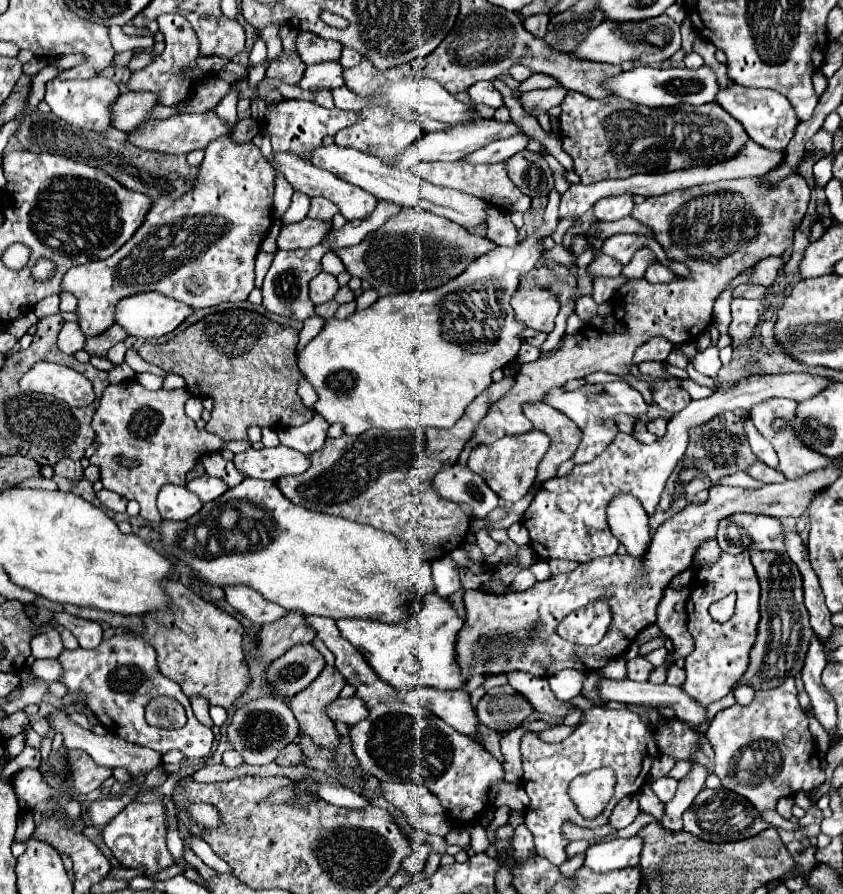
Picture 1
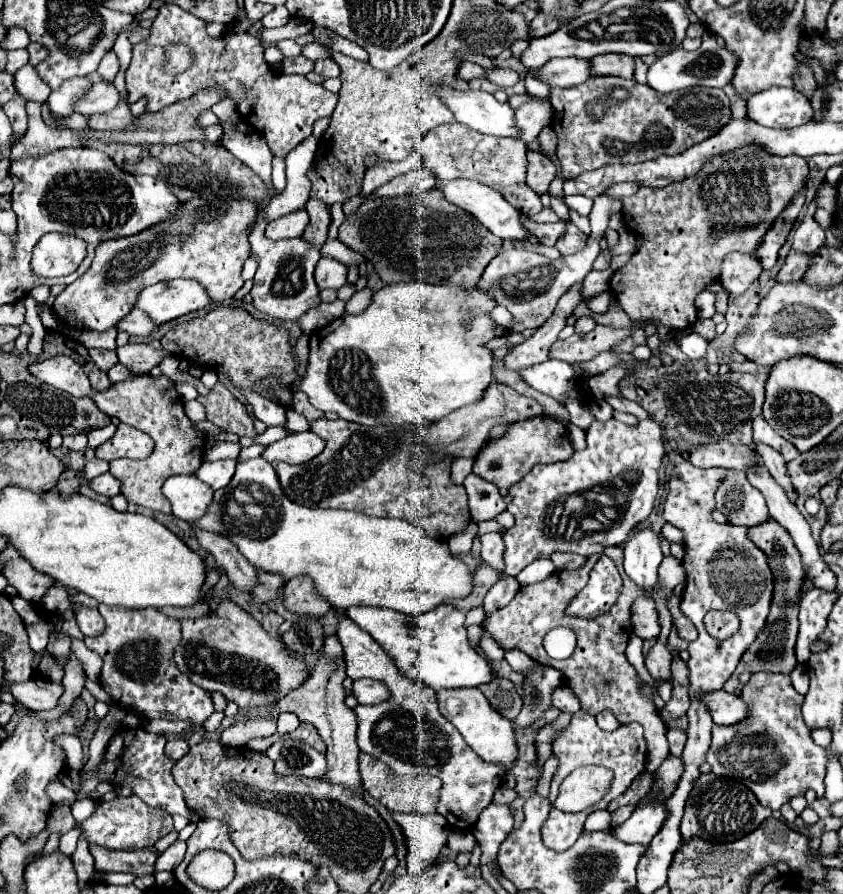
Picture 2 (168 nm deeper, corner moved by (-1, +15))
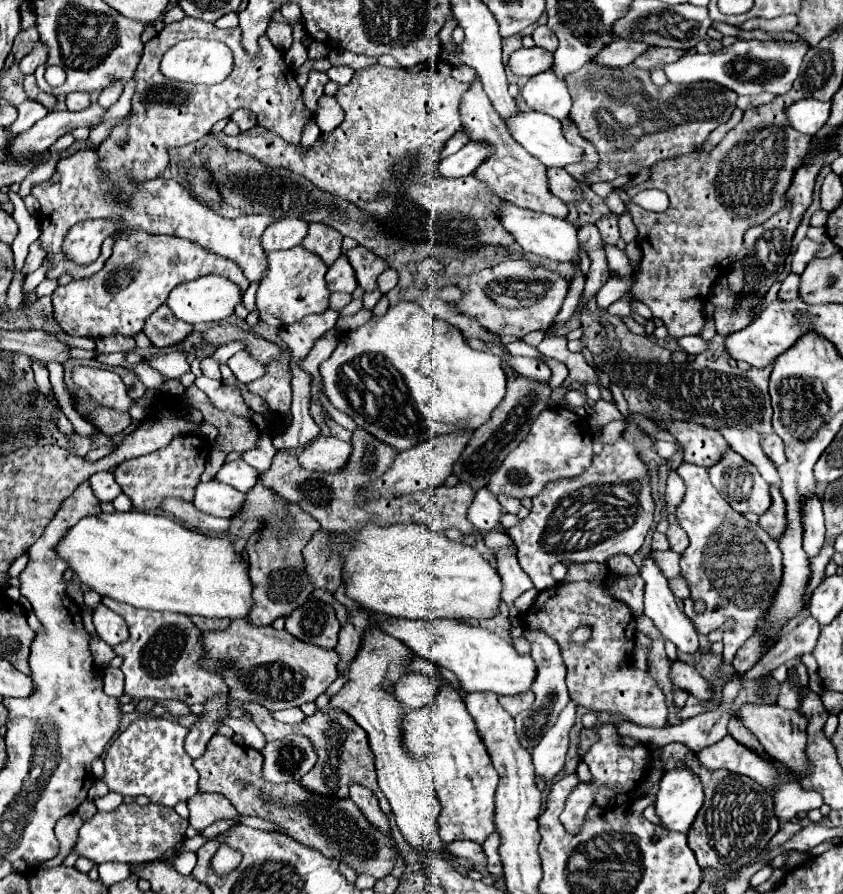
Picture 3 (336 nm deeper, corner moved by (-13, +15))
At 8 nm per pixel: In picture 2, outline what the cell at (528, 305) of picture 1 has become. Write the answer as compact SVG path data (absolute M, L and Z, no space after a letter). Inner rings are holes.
M594 236L588 238L588 244L580 252L570 256L560 256L558 260L550 260L530 250L518 250L518 248L502 250L488 264L476 286L488 292L488 296L492 296L492 300L496 300L498 306L504 306L512 314L512 326L508 328L508 332L538 328L540 324L544 324L544 320L548 320L548 316L552 316L560 296L572 284L584 280L584 276L592 270L592 262L596 260L598 254L600 254L600 246Z

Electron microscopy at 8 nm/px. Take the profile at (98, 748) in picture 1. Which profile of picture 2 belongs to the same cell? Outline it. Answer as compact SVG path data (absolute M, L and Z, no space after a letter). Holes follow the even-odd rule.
M32 678L28 682L20 684L6 684L8 692L16 698L18 704L24 704L26 708L38 712L38 710L50 710L58 704L58 698L64 692L62 684L50 682L46 678Z

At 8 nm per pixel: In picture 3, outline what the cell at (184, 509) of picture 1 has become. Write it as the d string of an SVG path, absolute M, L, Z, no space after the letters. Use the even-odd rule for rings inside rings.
M218 480L200 482L196 486L194 506L206 514L232 518L240 510L242 504L244 504L244 494L236 492L236 488L222 484Z

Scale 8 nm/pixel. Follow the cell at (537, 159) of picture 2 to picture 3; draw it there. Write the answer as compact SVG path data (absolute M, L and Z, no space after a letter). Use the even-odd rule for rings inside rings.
M548 168L548 188L554 196L558 196L564 202L576 202L582 198L582 192L576 184L576 180L564 170L564 168Z

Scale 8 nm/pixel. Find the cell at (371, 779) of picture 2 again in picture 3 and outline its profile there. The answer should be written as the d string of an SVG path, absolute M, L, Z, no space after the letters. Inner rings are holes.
M242 704L250 714L254 724L260 728L260 732L266 736L268 742L276 740L276 738L284 738L286 734L302 734L308 736L312 740L312 746L318 752L318 762L316 766L302 776L300 784L306 784L308 790L324 794L324 796L336 796L336 798L346 798L348 796L348 784L350 782L358 782L358 784L366 784L380 800L380 808L382 812L390 812L390 804L388 798L382 794L382 790L378 788L376 782L376 760L374 754L370 750L370 744L366 740L366 732L348 716L344 716L344 712L336 712L330 706L318 710L314 716L308 716L304 722L300 724L282 724L278 720L274 720L268 710L260 704Z

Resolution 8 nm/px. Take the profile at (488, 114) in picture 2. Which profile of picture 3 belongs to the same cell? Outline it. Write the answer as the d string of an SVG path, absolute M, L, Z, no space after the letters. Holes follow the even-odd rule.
M516 112L502 120L508 132L520 142L532 156L536 156L544 166L564 168L580 160L582 150L568 144L562 136L560 122L548 114L540 112Z

